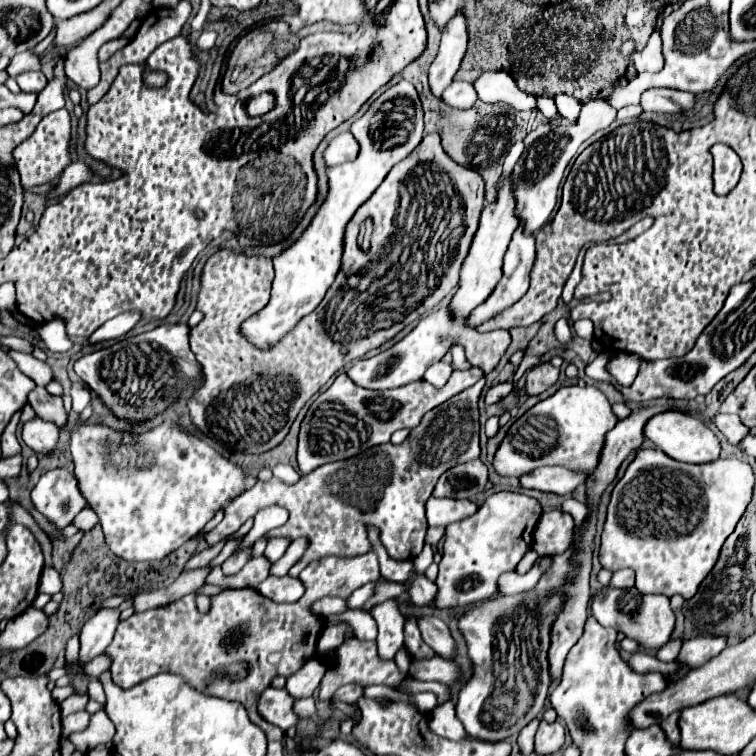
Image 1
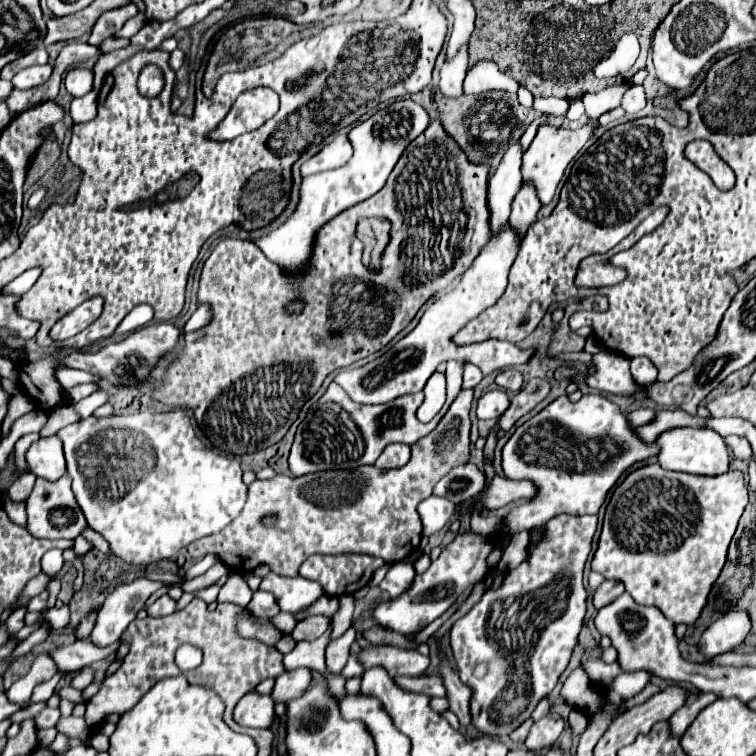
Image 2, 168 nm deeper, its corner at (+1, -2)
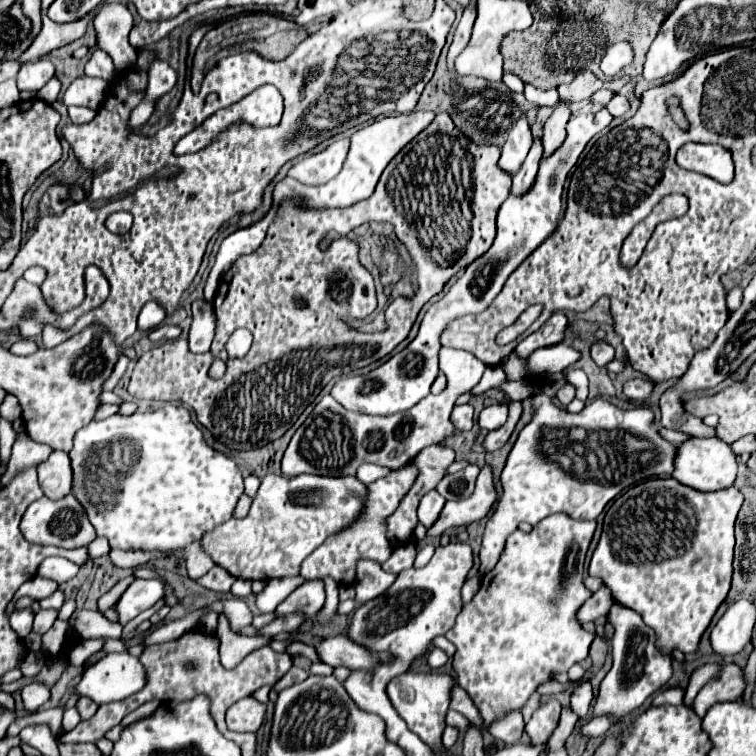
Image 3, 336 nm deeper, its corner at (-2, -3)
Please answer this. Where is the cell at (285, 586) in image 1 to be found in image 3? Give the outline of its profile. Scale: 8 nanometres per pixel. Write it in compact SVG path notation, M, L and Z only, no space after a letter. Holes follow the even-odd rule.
M306 581L296 587L276 609L278 615L288 615L294 611L302 611L308 617L314 617L324 605L324 583L322 581Z

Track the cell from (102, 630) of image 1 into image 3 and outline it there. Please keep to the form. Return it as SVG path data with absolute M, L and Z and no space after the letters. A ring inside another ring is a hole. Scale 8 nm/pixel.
M134 579L128 589L122 593L114 609L118 611L118 623L126 625L138 613L152 607L158 599L164 597L164 587L158 579Z

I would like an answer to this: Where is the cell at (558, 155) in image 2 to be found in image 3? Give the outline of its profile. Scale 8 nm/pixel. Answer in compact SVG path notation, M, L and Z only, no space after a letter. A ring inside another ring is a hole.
M566 105L554 107L554 113L550 115L550 119L546 121L546 127L544 127L544 137L542 137L544 157L552 155L566 141L568 117L570 117L570 111L566 109Z

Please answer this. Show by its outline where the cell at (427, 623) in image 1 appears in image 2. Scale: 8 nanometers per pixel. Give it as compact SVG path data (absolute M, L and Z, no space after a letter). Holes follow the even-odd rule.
M441 654L441 676L445 680L445 688L447 688L447 700L449 700L449 708L451 712L459 718L461 726L467 728L471 724L471 712L469 712L469 698L471 698L471 690L459 680L459 676L451 670L451 666L445 662L443 654Z

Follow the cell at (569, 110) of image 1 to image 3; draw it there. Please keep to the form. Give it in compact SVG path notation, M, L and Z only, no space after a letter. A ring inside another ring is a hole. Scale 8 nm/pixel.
M526 85L524 97L526 97L532 105L536 105L536 107L556 107L556 103L558 103L558 91L556 91L556 89L540 91L540 89L536 89L536 87Z

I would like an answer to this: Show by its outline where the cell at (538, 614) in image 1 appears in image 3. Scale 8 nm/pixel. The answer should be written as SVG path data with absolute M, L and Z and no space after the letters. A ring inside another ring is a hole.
M556 513L542 519L530 533L516 531L510 535L498 565L482 579L480 591L462 607L456 625L446 633L446 639L456 645L456 683L472 697L484 719L484 727L506 713L520 711L542 683L552 681L556 673L566 673L574 663L588 657L594 635L582 629L576 613L592 595L582 583L582 573L594 531L596 521L576 521L564 513Z

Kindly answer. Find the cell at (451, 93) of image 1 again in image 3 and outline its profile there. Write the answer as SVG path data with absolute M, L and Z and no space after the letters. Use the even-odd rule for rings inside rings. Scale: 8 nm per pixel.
M468 7L454 31L454 41L448 49L448 71L454 73L454 61L456 57L466 49L466 45L470 43L470 35L472 35L472 25L474 25L474 19L476 19L476 9L474 7Z

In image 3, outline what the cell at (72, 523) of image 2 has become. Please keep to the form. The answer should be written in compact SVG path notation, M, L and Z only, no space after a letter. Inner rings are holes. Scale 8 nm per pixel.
M46 495L40 497L26 509L22 523L20 523L20 531L30 543L58 545L58 547L66 547L66 549L82 547L82 545L88 545L92 539L96 539L94 527L90 527L90 521L86 519L86 511L74 495L66 495L56 501Z

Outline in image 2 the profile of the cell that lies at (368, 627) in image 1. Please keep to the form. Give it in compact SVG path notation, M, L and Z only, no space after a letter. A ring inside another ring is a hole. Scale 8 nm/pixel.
M311 616L311 618L307 618L307 620L303 620L303 622L299 622L295 628L293 628L293 640L315 640L315 638L319 638L325 630L327 630L327 626L329 626L329 618L327 616Z

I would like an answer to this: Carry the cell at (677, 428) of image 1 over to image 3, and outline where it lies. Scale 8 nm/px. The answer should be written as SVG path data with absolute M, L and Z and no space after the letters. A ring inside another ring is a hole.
M690 437L676 445L672 477L698 491L718 491L730 487L736 479L736 457L730 445L718 437Z

